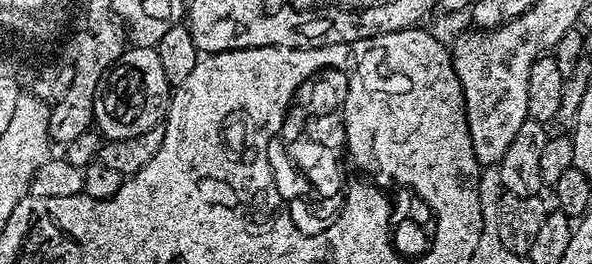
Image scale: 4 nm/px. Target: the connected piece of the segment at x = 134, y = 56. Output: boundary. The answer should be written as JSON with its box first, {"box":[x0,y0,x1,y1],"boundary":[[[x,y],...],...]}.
{"box":[94,45,171,142],"boundary":[[[152,45],[131,46],[125,48],[121,58],[109,66],[94,96],[96,133],[110,142],[126,142],[156,125],[165,93],[171,90],[169,81],[163,76],[163,64],[159,64],[156,49]]]}

